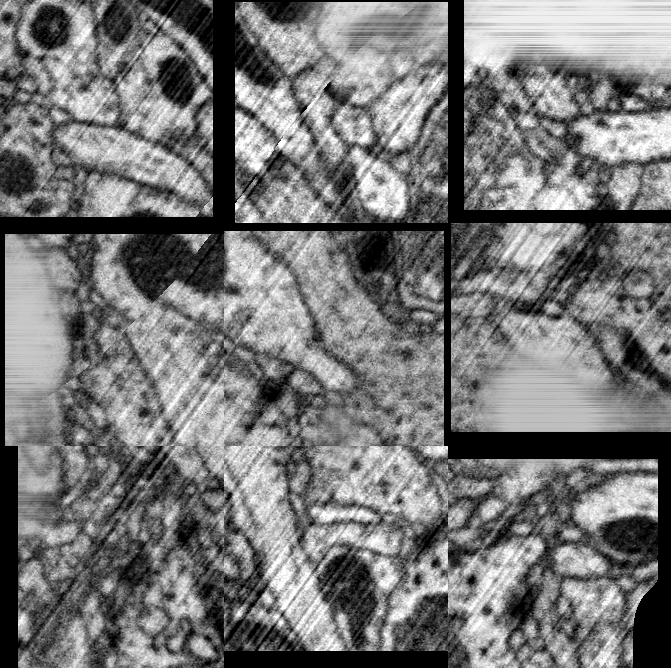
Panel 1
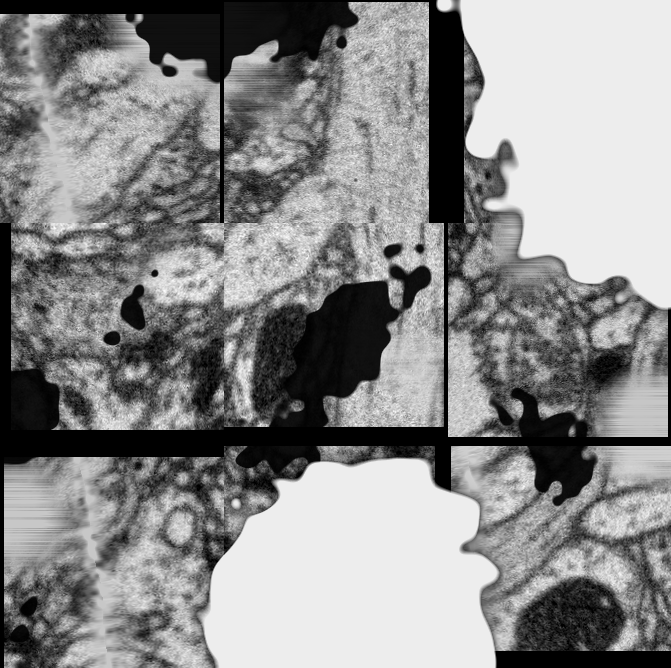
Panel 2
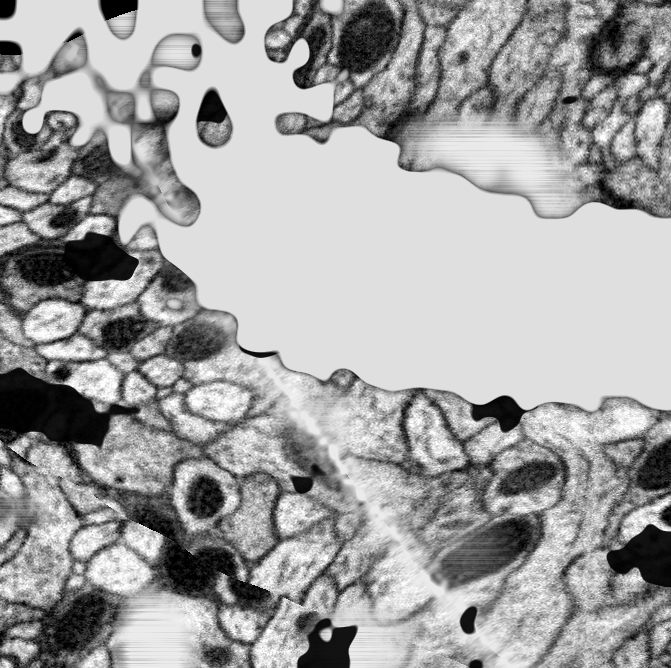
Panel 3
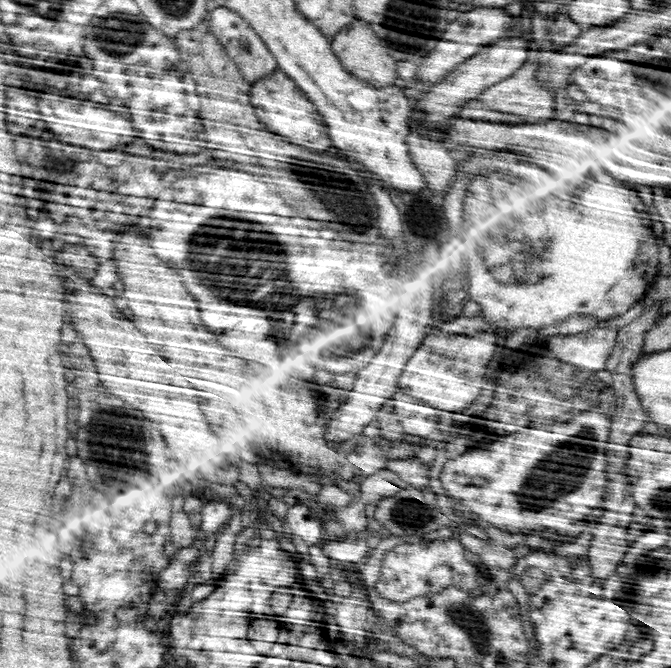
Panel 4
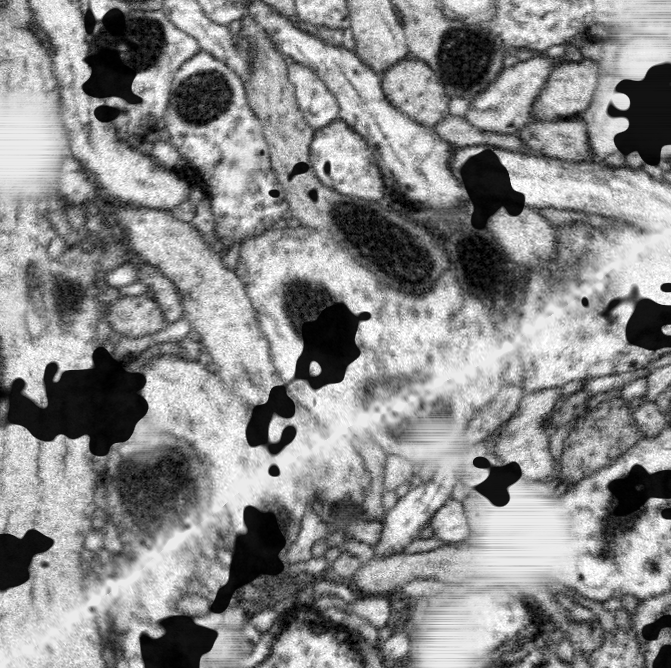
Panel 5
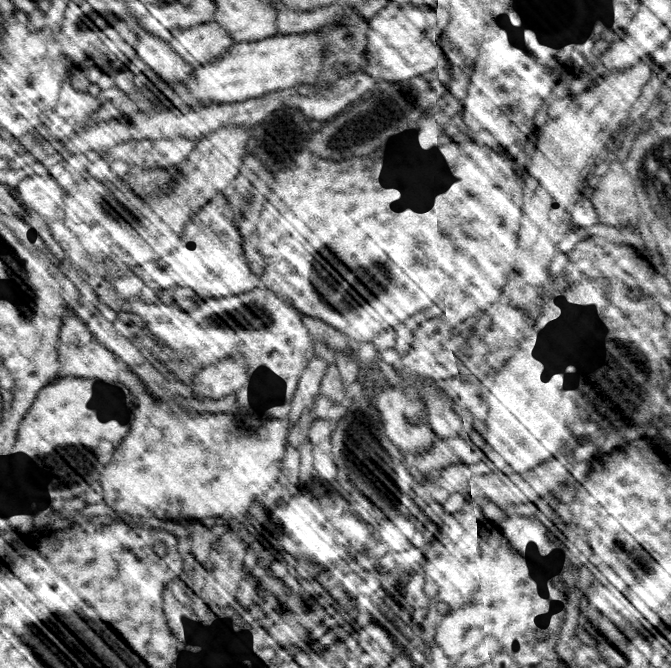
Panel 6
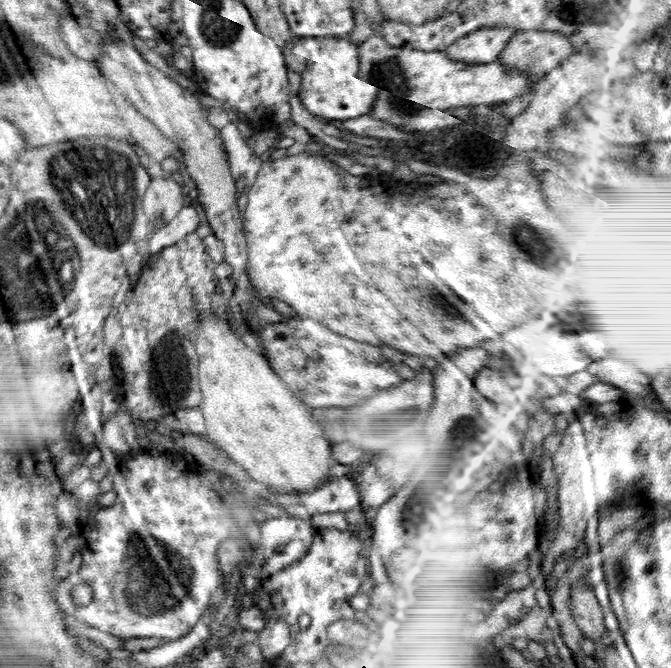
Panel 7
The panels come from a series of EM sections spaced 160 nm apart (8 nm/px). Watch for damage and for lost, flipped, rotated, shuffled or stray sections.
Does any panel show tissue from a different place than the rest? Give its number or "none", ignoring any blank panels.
3

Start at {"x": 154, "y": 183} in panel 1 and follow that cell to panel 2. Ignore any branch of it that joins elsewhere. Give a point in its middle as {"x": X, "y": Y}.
{"x": 634, "y": 515}

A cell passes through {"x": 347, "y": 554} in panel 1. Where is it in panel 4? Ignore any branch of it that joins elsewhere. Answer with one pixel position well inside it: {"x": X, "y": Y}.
{"x": 481, "y": 632}

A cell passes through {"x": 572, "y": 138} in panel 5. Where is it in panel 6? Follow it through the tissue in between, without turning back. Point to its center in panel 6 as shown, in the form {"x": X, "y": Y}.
{"x": 198, "y": 45}

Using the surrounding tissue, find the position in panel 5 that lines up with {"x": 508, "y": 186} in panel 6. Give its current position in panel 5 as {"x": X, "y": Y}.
{"x": 252, "y": 280}

